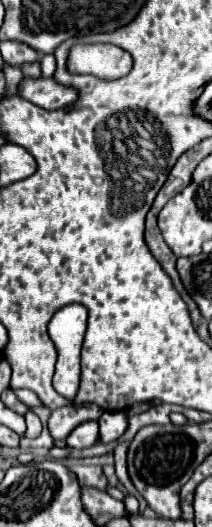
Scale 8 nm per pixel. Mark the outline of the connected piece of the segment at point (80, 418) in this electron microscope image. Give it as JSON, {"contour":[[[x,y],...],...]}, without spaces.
{"contour":[[[84,404],[84,406],[64,406],[52,412],[48,426],[50,426],[50,434],[56,440],[64,440],[72,428],[76,428],[82,422],[88,420],[97,421],[102,416],[102,408],[96,404]]]}

